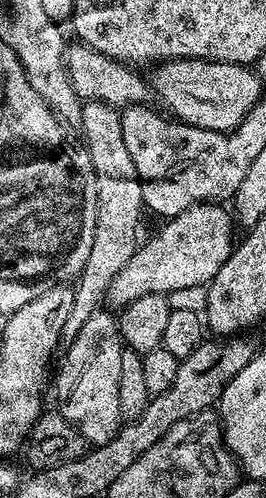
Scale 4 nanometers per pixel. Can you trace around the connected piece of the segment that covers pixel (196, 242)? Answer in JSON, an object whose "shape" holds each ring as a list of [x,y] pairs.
{"shape":[[[220,203],[196,204],[183,214],[168,217],[162,224],[165,225],[146,244],[144,241],[135,254],[131,254],[131,262],[115,274],[115,282],[111,282],[107,295],[108,303],[124,306],[135,302],[135,298],[143,298],[143,294],[200,289],[200,284],[201,287],[208,285],[215,274],[219,274],[219,266],[223,266],[223,262],[227,262],[233,253],[235,220],[230,209]]]}

